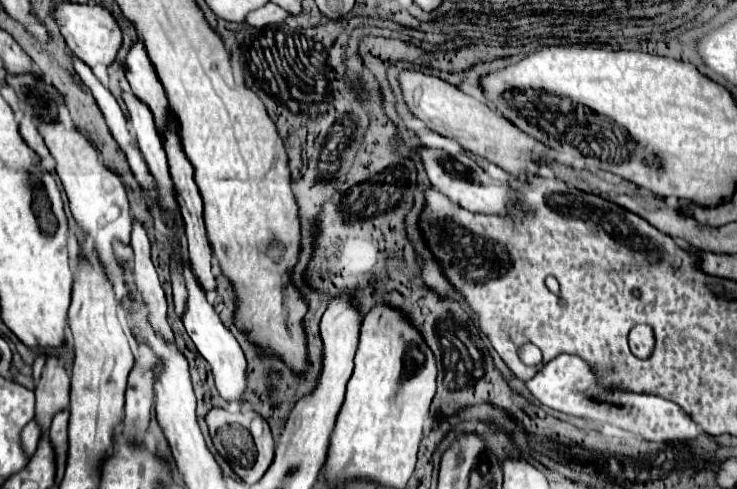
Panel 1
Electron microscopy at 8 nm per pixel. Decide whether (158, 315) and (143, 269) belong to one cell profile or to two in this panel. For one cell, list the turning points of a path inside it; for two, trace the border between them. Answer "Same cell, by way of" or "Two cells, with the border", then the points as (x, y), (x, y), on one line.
Same cell, by way of (147, 292)

